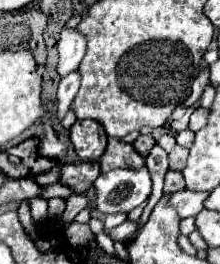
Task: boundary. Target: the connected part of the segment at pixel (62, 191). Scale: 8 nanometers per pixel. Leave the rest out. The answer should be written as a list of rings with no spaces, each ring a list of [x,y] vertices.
[[[56,183],[56,185],[46,185],[46,189],[44,189],[44,193],[42,193],[42,199],[50,199],[50,197],[70,197],[74,191],[68,187],[68,185],[60,185],[60,183]]]

